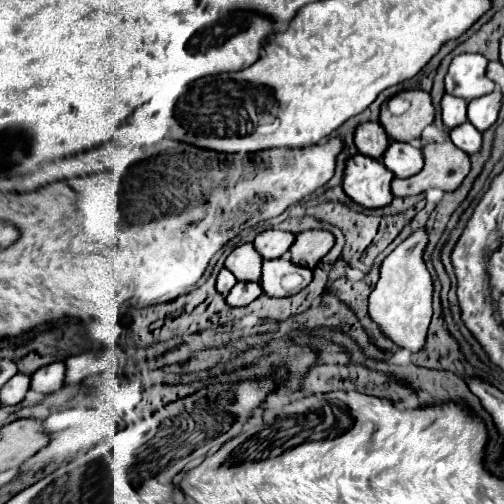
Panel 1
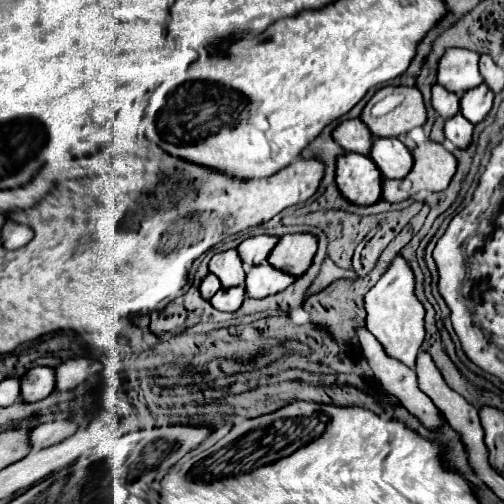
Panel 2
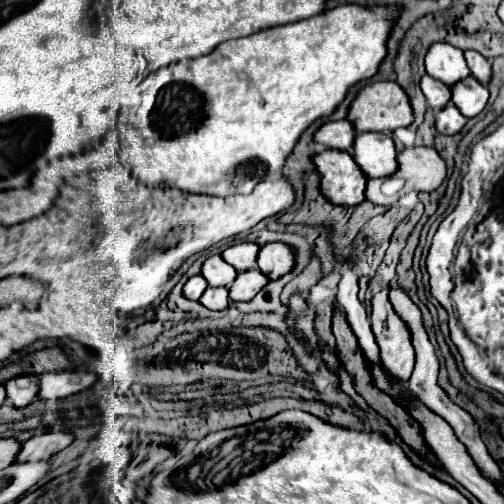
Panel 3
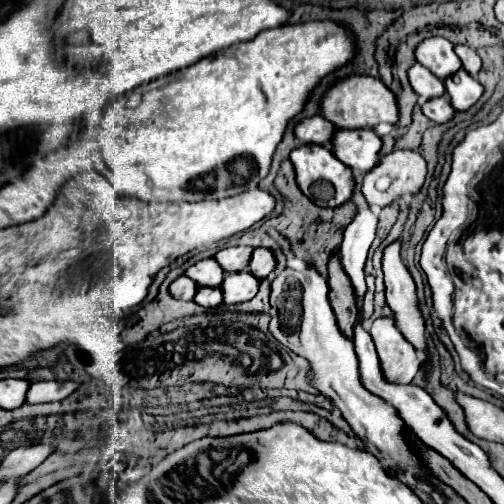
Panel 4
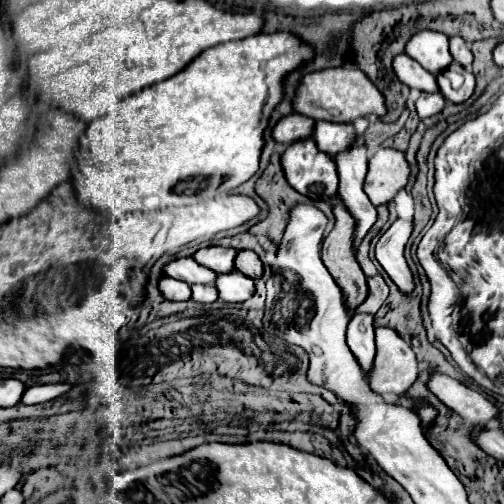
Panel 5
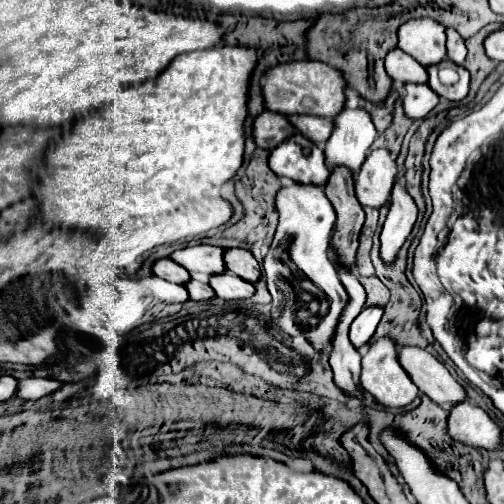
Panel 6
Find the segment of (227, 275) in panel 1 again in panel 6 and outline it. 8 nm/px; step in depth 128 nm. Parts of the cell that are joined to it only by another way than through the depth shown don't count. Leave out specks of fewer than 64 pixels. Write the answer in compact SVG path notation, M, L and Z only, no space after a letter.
M156 276L150 278L148 294L158 300L164 300L164 302L186 302L188 300L188 292L184 290L184 286L156 278Z

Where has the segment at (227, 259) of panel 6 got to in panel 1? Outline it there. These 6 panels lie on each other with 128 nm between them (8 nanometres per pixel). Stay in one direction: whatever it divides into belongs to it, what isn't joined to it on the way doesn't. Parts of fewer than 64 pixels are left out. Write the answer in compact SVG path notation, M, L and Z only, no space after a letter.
M308 230L296 236L296 242L290 248L292 262L314 268L334 246L336 238L328 230Z

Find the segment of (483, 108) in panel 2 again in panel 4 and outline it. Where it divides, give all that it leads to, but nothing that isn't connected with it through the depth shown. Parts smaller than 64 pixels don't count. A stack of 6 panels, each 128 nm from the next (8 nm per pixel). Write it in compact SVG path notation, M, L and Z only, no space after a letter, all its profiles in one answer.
M464 70L458 72L458 78L460 78L458 82L454 82L452 78L446 78L446 88L450 90L448 94L450 94L452 106L458 112L466 112L480 100L480 96L484 94L484 88L476 78L472 78Z

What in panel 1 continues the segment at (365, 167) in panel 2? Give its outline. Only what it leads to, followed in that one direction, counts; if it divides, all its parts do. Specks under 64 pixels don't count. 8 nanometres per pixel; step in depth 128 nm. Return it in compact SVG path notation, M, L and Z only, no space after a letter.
M356 154L346 162L344 192L364 208L384 208L392 202L392 172L382 162Z

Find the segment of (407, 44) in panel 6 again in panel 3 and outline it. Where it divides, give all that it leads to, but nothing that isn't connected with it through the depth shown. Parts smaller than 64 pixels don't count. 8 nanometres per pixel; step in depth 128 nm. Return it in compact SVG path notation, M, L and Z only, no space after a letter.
M432 44L426 54L426 72L428 76L452 86L472 72L464 60L464 50L452 44Z

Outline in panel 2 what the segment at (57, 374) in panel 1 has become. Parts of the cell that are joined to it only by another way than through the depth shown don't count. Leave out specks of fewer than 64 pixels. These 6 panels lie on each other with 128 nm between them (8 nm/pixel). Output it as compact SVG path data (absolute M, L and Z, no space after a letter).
M46 366L32 368L20 378L20 398L24 402L44 400L46 396L52 394L54 386L56 386L54 368L46 368Z

